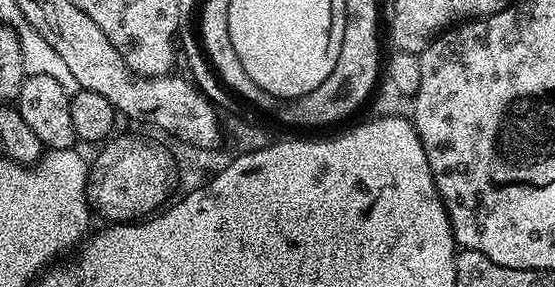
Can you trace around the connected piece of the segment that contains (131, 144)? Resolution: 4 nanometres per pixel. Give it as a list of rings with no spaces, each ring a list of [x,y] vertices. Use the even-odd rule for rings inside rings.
[[[116,137],[98,148],[102,149],[89,165],[85,194],[89,196],[92,212],[106,217],[106,222],[136,223],[156,214],[174,196],[173,180],[177,177],[178,162],[172,152],[157,141],[148,141],[145,137]]]

